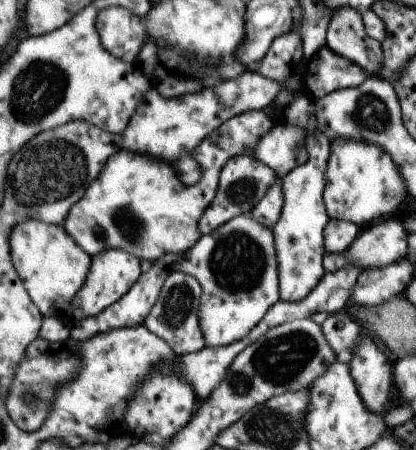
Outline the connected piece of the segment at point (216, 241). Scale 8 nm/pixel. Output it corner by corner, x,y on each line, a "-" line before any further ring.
240,214
211,233
200,234
190,249
164,254
160,261
155,260
117,302
98,315
75,321
68,331
68,338
79,343
97,333
142,325
157,300
161,285
174,271
188,274
200,284
198,327
207,348
227,346
242,339
279,300
271,230
256,223
249,215

